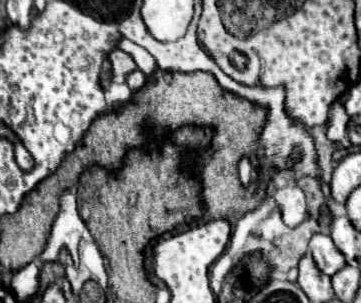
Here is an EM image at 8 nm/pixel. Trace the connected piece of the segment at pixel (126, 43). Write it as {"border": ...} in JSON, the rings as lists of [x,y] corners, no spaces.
{"border":[[[119,35],[119,39],[117,39],[117,47],[119,47],[119,49],[123,49],[125,53],[129,53],[129,55],[133,57],[135,65],[137,65],[145,75],[151,75],[151,73],[155,73],[155,71],[159,69],[159,65],[157,65],[157,61],[155,61],[155,57],[153,57],[147,49],[143,49],[143,47],[135,45],[133,41],[129,41],[127,37]]]}

